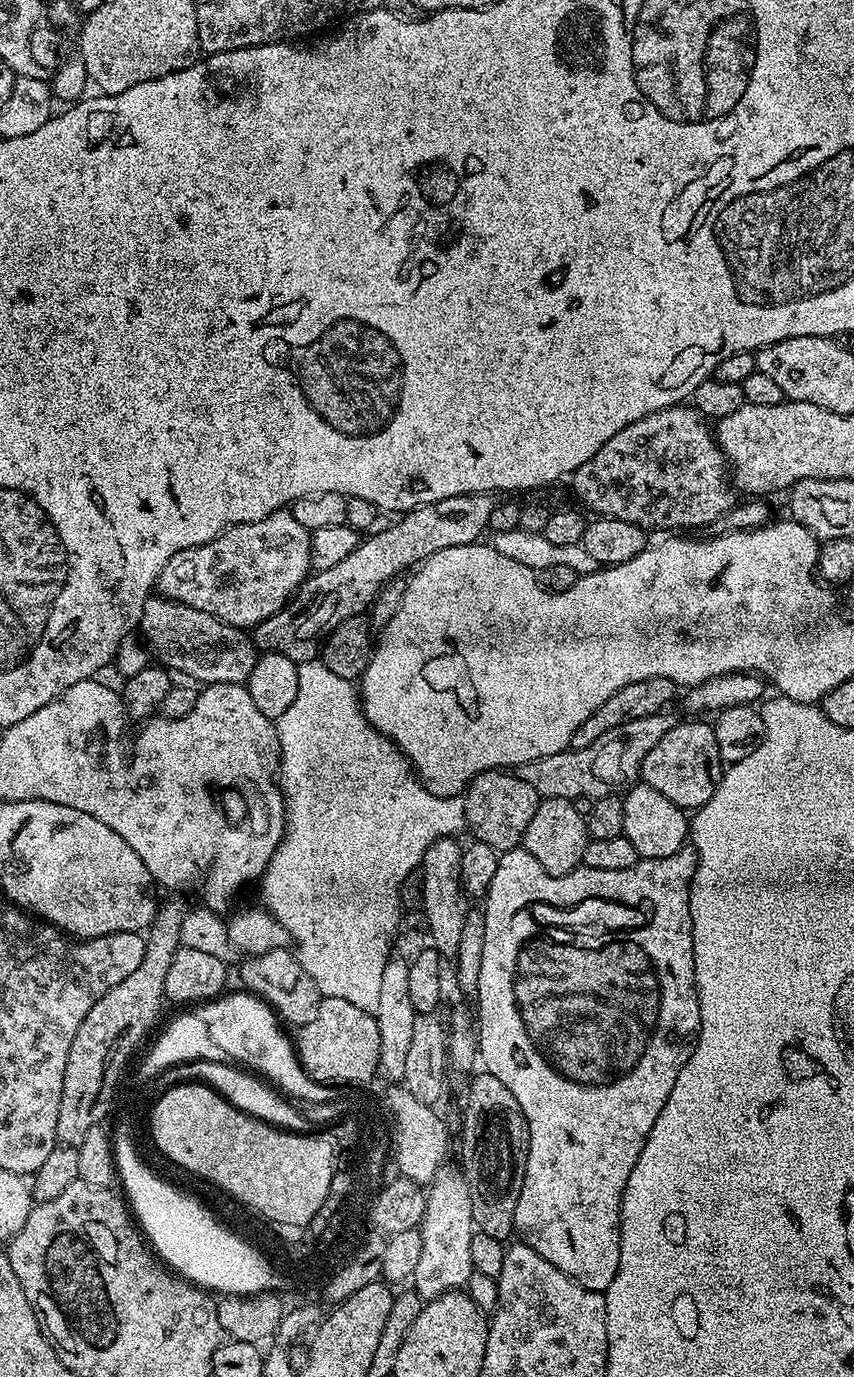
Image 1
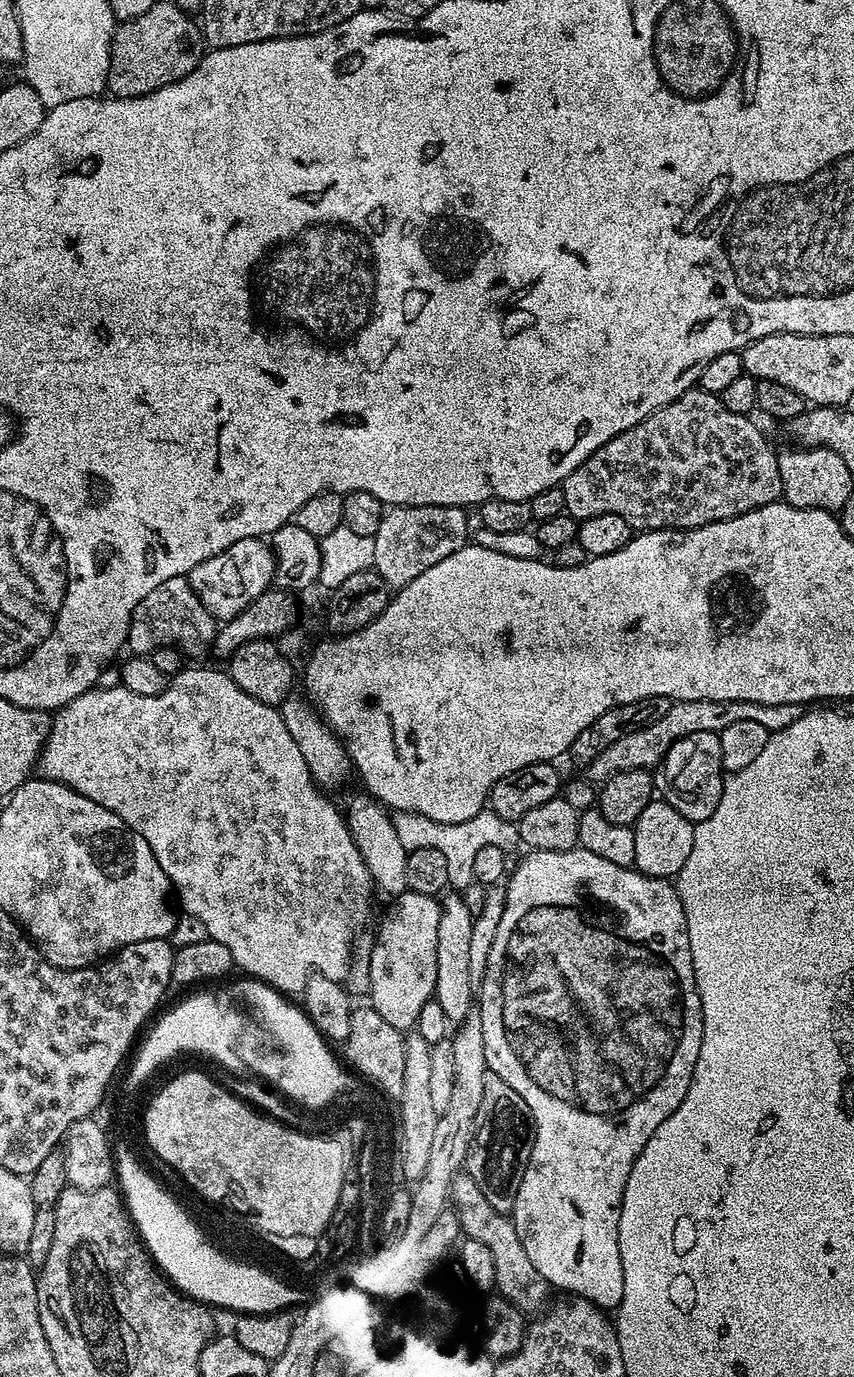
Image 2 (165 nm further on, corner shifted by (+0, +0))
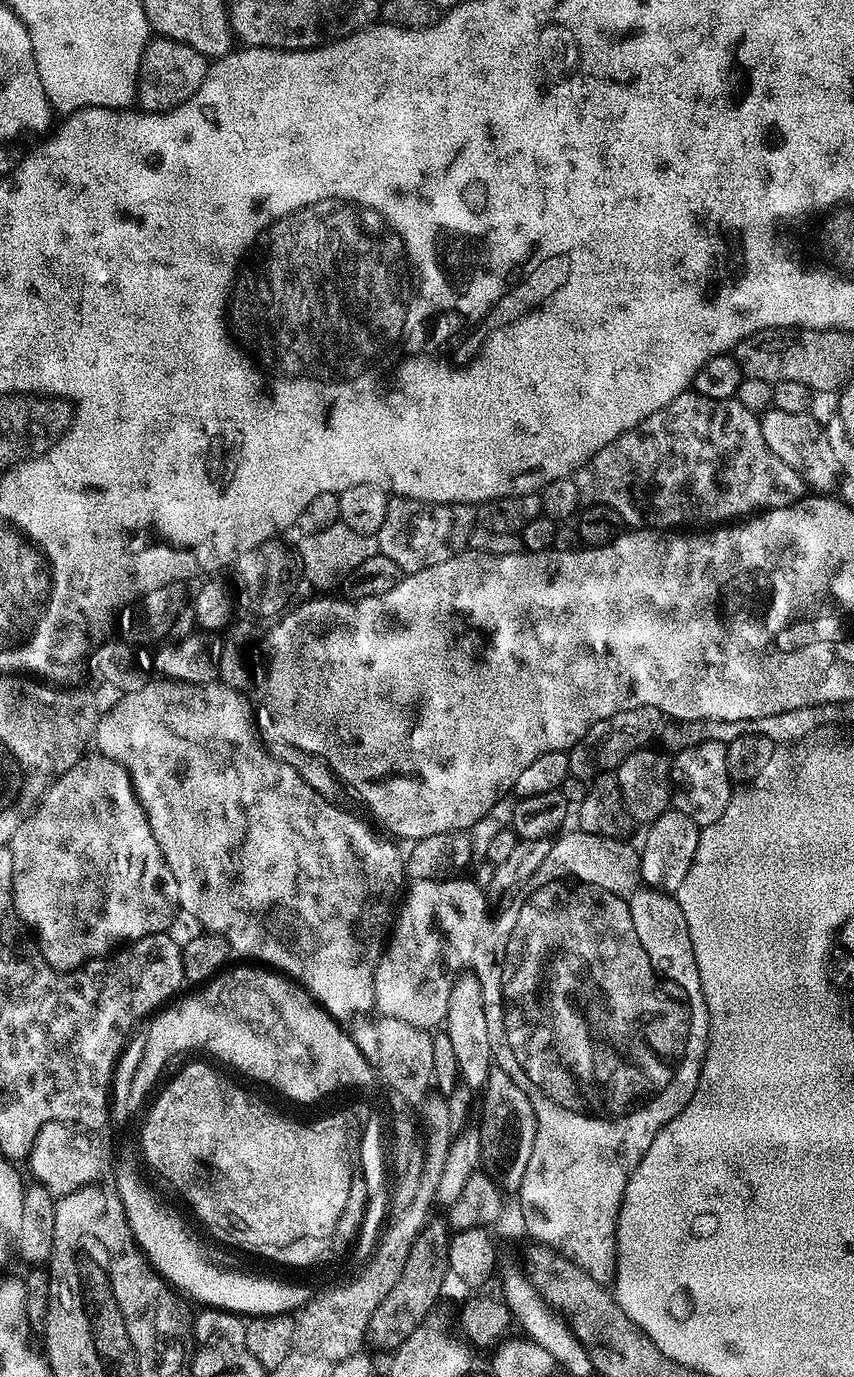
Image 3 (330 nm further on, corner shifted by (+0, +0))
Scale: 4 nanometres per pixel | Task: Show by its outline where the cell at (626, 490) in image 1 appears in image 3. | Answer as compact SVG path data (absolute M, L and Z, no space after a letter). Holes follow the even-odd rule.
M691 390L678 394L662 410L654 410L650 418L642 418L626 434L618 434L614 442L606 442L574 473L574 479L585 505L611 506L632 530L688 530L691 524L720 526L770 508L788 508L806 495L804 479L766 446L757 413L746 410L734 398L715 400Z

